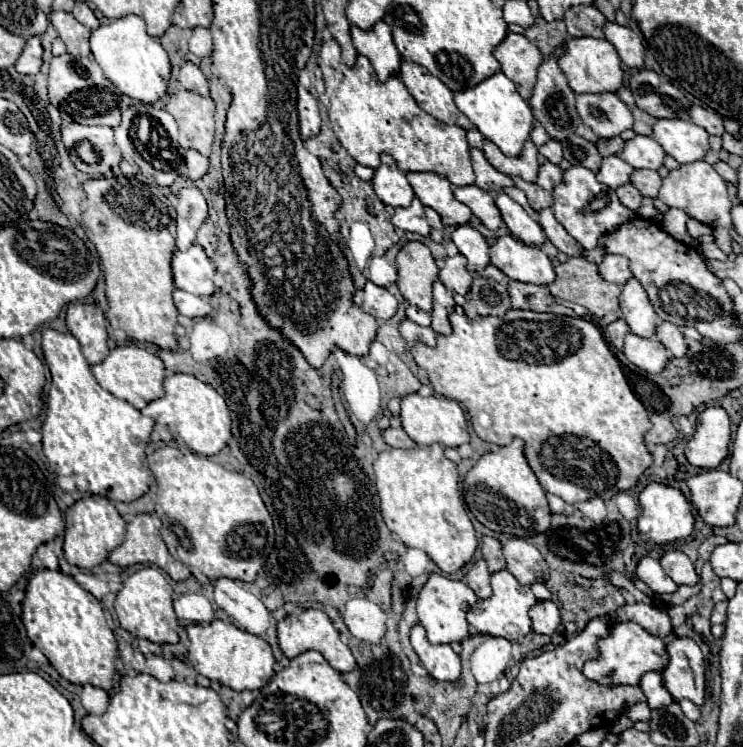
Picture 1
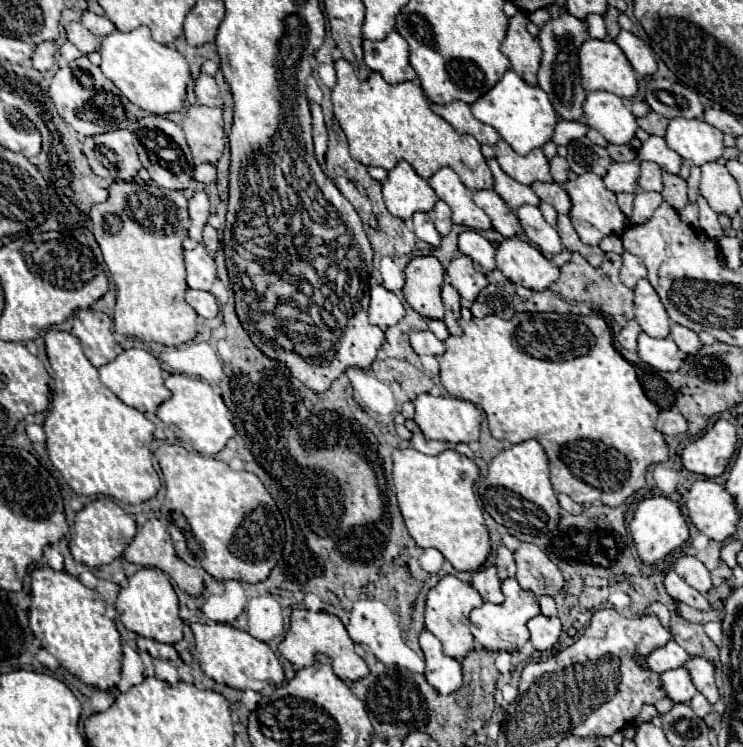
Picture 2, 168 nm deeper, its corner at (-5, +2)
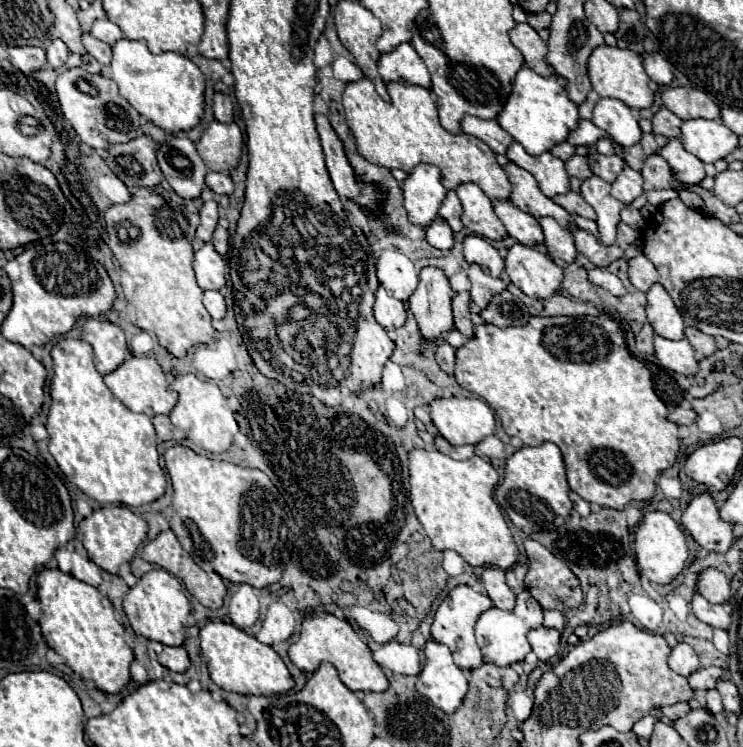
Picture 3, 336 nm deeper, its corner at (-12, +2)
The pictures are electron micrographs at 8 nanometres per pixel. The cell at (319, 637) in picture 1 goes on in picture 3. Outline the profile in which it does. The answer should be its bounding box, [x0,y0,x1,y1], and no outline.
[288,613,388,693]

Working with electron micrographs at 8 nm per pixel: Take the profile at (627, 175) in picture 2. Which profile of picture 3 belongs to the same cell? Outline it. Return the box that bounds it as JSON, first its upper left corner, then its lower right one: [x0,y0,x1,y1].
[612,165,644,205]

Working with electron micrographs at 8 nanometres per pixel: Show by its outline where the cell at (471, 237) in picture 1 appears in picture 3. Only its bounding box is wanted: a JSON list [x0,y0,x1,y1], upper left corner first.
[464,235,504,277]

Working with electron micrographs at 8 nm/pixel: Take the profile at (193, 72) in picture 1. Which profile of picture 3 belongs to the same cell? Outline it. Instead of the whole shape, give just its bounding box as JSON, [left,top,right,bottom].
[214,93,232,123]

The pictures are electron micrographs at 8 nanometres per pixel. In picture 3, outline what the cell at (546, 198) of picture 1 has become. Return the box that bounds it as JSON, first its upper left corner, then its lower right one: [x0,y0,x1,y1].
[554,191,596,219]

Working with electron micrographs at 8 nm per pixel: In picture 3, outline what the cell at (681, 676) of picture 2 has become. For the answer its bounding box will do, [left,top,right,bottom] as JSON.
[688,667,726,689]

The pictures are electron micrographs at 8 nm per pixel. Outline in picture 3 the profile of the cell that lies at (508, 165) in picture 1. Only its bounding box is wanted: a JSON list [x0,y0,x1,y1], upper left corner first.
[506,143,570,197]

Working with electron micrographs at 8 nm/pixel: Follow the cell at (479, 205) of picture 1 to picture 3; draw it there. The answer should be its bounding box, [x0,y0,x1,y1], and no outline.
[494,201,544,247]

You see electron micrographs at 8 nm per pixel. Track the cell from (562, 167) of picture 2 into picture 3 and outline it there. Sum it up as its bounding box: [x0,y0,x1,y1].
[566,155,592,181]

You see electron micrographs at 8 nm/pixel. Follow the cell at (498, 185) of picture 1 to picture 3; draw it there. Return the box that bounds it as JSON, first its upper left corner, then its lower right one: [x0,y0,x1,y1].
[504,163,574,229]

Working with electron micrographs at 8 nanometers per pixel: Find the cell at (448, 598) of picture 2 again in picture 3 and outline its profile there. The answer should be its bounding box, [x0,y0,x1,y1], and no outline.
[432,585,492,669]

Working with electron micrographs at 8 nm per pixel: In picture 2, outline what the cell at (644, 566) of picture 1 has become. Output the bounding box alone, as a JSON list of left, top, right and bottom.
[663,571,709,609]

